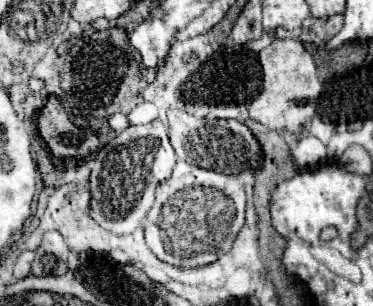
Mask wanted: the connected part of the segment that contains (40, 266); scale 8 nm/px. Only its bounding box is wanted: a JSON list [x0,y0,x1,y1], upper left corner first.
[32,230,68,276]

